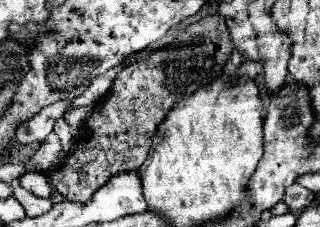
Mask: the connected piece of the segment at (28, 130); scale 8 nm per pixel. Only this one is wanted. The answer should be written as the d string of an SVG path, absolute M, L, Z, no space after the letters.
M58 100L50 106L44 106L36 116L32 116L30 120L22 122L22 126L16 130L18 134L18 142L20 144L34 144L34 142L42 142L54 128L56 118L60 118L66 108L72 104L72 100Z

